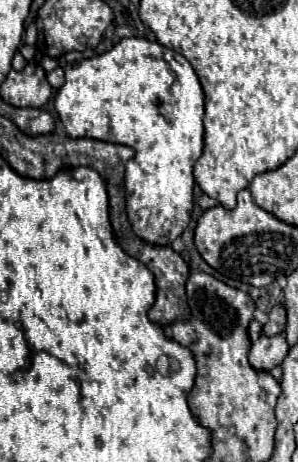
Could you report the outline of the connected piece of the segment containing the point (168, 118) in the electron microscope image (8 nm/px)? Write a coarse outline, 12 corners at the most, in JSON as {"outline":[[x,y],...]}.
{"outline":[[125,38],[69,64],[69,138],[125,144],[127,218],[171,246],[191,218],[203,90]]}

